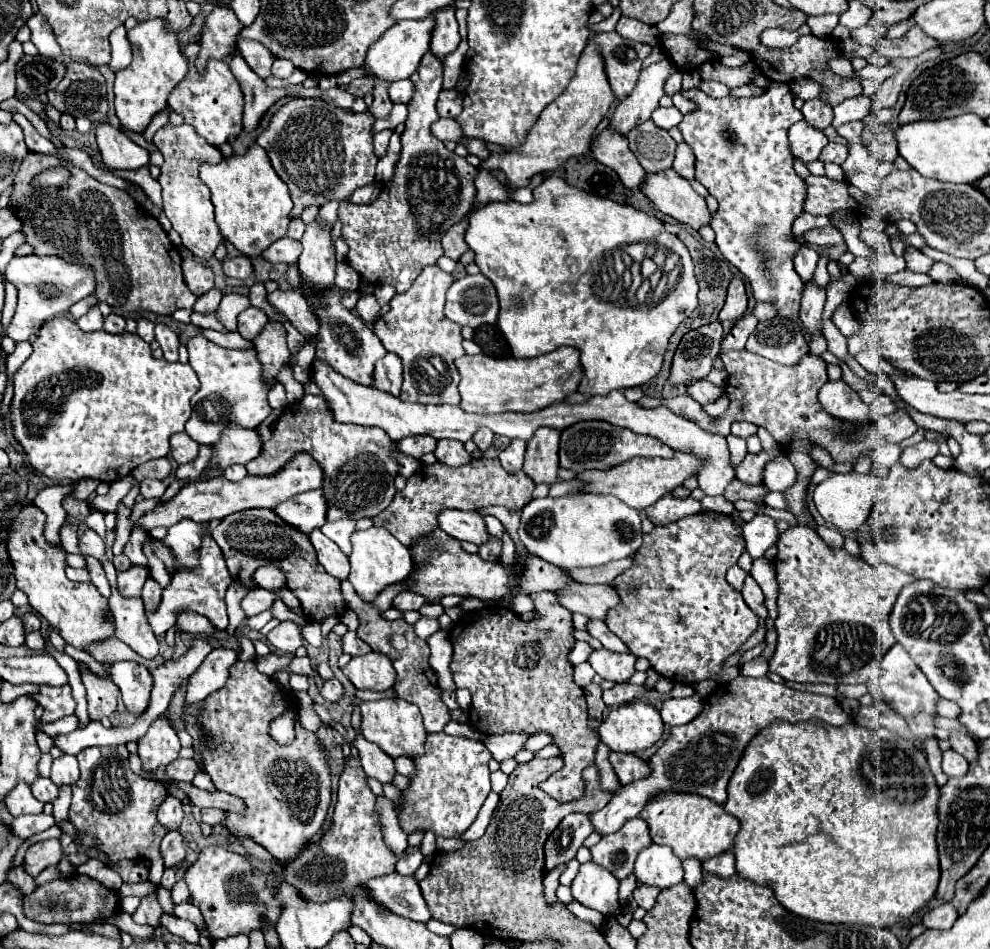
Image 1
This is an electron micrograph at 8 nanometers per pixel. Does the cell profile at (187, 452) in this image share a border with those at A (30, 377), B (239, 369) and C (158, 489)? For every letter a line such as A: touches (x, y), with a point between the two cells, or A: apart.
A: touches (169, 441)
B: touches (192, 438)
C: apart

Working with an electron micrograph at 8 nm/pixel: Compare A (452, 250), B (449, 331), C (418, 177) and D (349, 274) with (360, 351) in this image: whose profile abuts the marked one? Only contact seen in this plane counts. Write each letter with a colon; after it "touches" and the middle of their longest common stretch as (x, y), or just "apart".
A: apart
B: touches (379, 339)
C: apart
D: touches (341, 288)

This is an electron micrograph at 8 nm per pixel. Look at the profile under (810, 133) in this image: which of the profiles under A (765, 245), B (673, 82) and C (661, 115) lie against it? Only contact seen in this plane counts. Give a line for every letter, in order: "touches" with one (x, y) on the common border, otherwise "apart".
A: touches (787, 139)
B: apart
C: apart

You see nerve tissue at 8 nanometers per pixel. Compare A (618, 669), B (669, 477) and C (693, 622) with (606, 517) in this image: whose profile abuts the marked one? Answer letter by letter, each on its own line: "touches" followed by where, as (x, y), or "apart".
A: apart
B: touches (613, 496)
C: touches (639, 545)

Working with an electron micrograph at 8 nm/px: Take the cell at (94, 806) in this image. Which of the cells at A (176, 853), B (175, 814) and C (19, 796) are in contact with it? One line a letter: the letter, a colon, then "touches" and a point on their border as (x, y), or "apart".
A: touches (159, 851)
B: touches (156, 815)
C: apart

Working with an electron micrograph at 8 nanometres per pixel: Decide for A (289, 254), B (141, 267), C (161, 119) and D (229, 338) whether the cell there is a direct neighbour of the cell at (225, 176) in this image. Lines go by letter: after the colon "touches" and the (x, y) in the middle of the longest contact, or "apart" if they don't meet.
A: touches (271, 244)
B: apart
C: apart
D: apart

